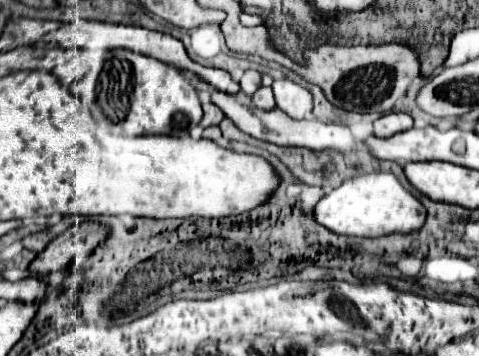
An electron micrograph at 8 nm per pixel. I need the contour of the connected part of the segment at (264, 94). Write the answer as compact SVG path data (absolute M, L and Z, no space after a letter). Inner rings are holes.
M261 87L255 95L253 95L253 103L261 109L273 109L275 107L275 97L273 97L273 89L271 87Z

